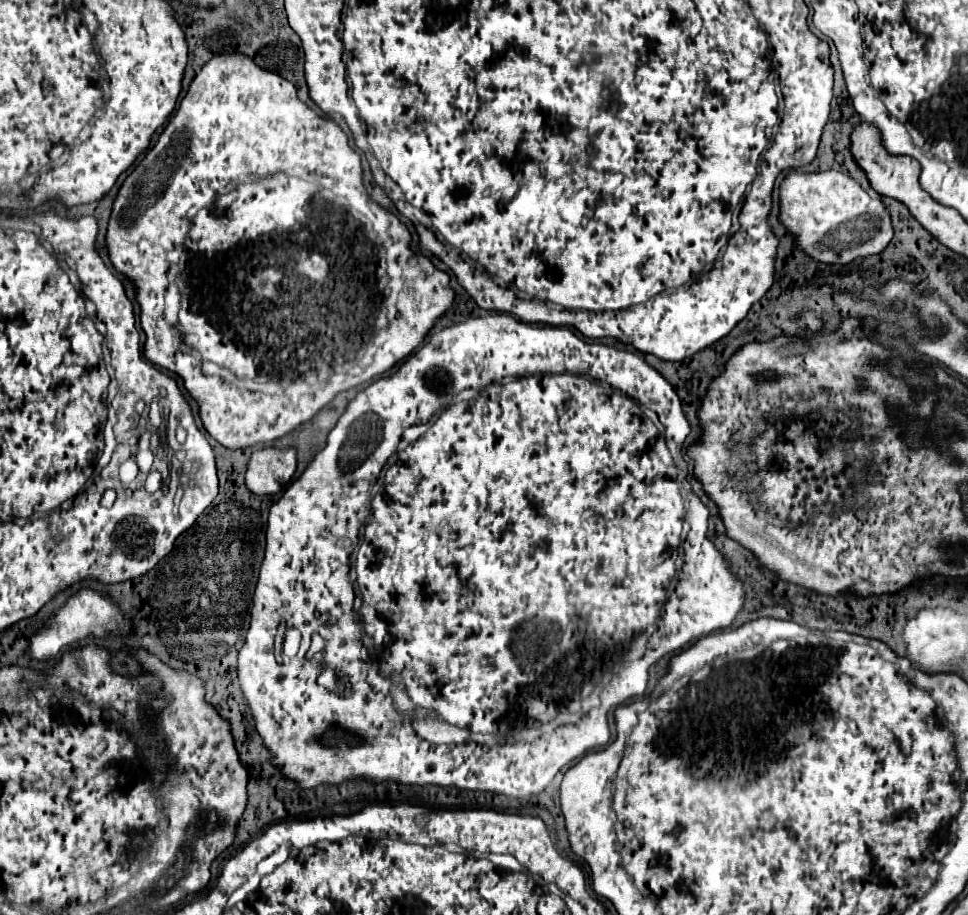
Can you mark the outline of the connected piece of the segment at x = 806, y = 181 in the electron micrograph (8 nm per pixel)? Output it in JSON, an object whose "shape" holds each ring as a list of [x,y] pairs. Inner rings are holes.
{"shape":[[[791,171],[779,187],[779,221],[787,233],[795,237],[795,247],[799,251],[827,265],[847,265],[859,257],[877,255],[893,237],[885,205],[869,197],[857,181],[839,171]]]}

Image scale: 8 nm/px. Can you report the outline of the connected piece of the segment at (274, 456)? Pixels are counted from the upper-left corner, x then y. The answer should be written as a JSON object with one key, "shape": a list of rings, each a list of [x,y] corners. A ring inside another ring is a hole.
{"shape":[[[259,449],[251,453],[245,483],[255,495],[275,495],[293,477],[295,449]]]}

